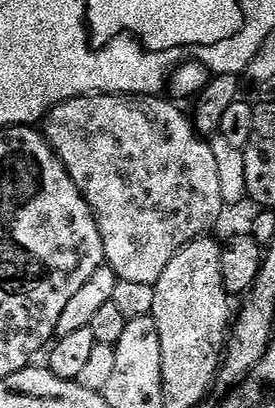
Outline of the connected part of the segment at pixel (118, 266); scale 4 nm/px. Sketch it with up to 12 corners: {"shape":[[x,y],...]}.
{"shape":[[162,95],[53,106],[44,136],[119,281],[222,217],[214,146]]}

